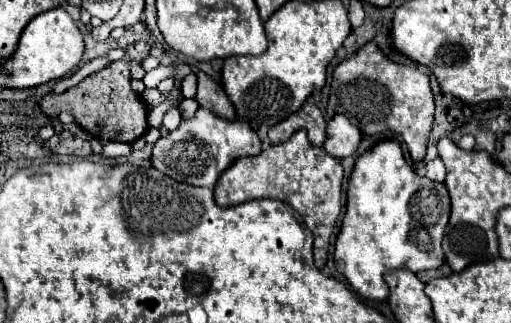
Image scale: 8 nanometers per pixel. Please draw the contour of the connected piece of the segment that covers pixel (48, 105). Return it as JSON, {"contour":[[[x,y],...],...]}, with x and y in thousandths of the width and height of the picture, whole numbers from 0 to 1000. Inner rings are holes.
{"contour":[[[270,124],[243,149],[243,180],[211,198],[204,217],[164,241],[153,266],[129,279],[125,291],[90,291],[78,316],[78,334],[90,359],[110,359],[121,341],[133,341],[145,359],[145,378],[168,402],[176,421],[196,433],[223,433],[223,440],[247,440],[258,446],[274,421],[290,409],[290,347],[286,316],[274,291],[266,291],[254,266],[254,192],[278,192],[294,167],[294,136],[282,124]]]}

